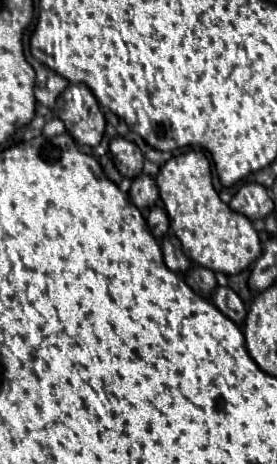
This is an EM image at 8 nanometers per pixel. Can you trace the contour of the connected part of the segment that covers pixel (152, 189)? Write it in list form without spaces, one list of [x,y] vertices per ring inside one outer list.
[[[141,174],[139,178],[133,180],[131,184],[131,190],[129,190],[129,196],[133,200],[133,204],[139,208],[139,210],[145,210],[145,208],[153,208],[159,200],[159,190],[155,186],[155,180],[151,176],[145,176]]]

